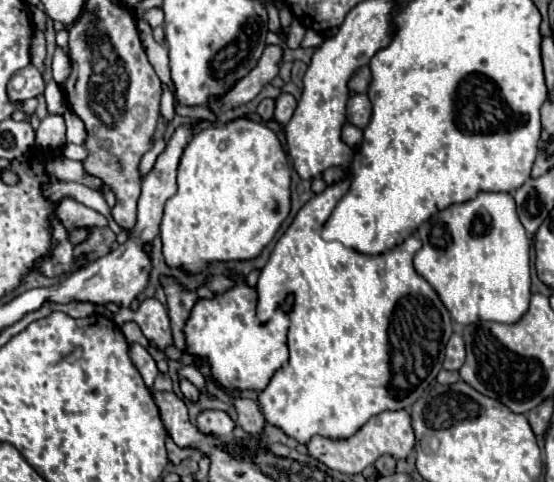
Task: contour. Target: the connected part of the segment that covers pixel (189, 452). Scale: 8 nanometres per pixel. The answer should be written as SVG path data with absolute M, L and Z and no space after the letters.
M169 435L166 437L166 449L168 453L169 460L178 465L182 460L186 459L187 457L197 457L199 456L199 452L192 448L187 447L184 449L179 448L171 439Z

